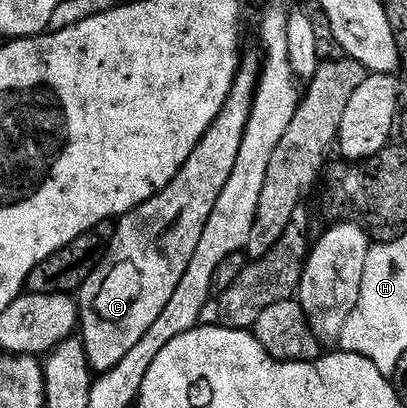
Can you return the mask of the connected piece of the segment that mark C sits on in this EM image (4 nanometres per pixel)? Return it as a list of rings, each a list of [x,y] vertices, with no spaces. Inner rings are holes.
[[[246,56],[237,71],[237,78],[227,95],[227,103],[223,103],[223,111],[211,123],[205,132],[205,138],[191,151],[187,163],[177,172],[177,177],[161,193],[157,193],[150,201],[145,201],[138,209],[132,209],[116,222],[117,234],[109,244],[109,252],[96,271],[87,278],[79,293],[79,305],[82,309],[81,325],[85,350],[89,353],[90,362],[98,374],[109,373],[119,362],[151,331],[155,319],[163,315],[167,303],[171,303],[171,295],[179,287],[195,251],[199,247],[199,239],[203,239],[203,231],[211,219],[211,211],[215,211],[215,203],[219,203],[219,195],[223,195],[223,187],[227,187],[227,179],[235,171],[235,163],[245,149],[245,132],[251,119],[253,102],[257,95],[257,81],[261,77],[262,62]]]

